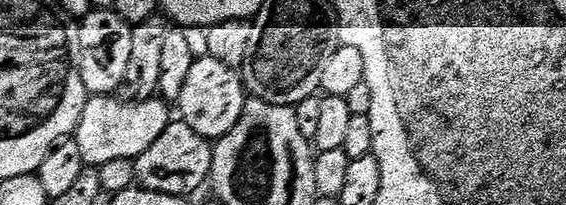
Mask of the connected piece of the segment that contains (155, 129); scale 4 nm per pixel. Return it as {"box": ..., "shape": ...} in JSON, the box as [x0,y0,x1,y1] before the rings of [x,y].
{"box":[75,95,171,166],"shape":[[[116,95],[86,99],[81,120],[77,123],[75,148],[89,166],[113,164],[116,160],[132,162],[137,159],[159,134],[171,123],[170,105],[160,98],[137,98],[134,104],[124,104]]]}

